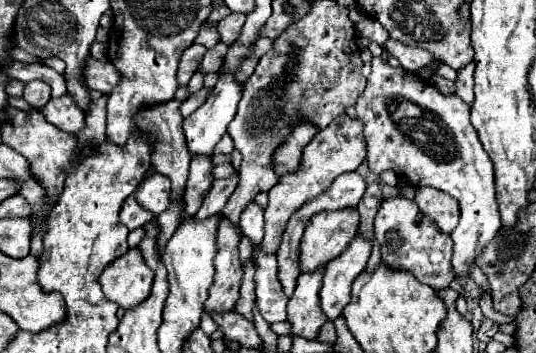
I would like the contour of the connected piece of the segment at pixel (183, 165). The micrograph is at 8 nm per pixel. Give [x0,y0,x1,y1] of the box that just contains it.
[135,99,191,249]

